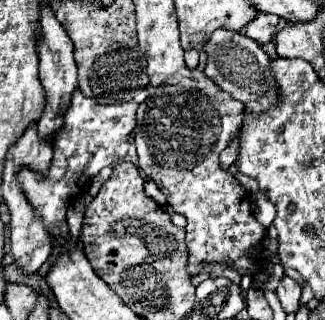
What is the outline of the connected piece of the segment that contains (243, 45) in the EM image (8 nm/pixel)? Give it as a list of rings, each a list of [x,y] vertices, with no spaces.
[[[218,29],[216,33],[212,33],[210,41],[204,45],[204,51],[208,53],[208,65],[204,73],[220,89],[228,91],[234,99],[242,101],[246,109],[254,113],[266,113],[268,109],[276,105],[280,93],[278,93],[278,85],[270,71],[272,59],[262,51],[262,47],[256,41],[252,41],[244,33],[232,33],[232,31]]]

